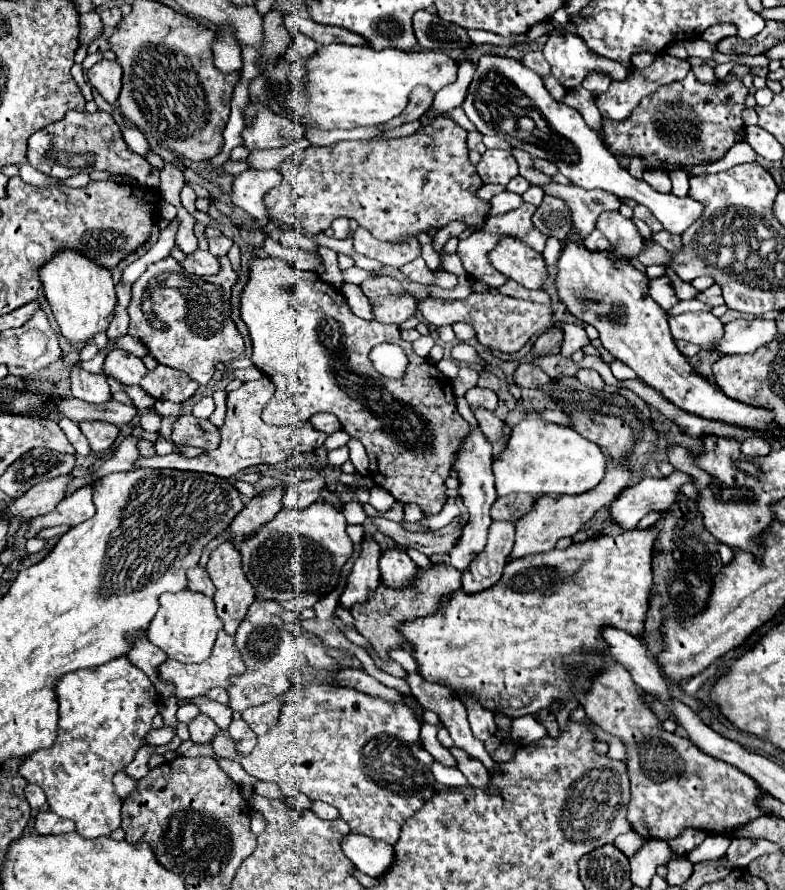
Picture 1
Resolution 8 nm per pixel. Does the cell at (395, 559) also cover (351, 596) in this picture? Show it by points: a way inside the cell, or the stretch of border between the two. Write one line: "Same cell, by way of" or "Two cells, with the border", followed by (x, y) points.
Two cells, with the border (380, 582), (381, 572), (379, 567), (379, 559), (382, 553)

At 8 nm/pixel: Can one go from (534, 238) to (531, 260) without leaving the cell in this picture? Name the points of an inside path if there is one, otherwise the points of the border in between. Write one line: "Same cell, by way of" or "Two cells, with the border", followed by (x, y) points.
Two cells, with the border (508, 279), (506, 275), (495, 269), (495, 266), (489, 259), (489, 253), (505, 237), (518, 239), (526, 243), (531, 249), (542, 253)

